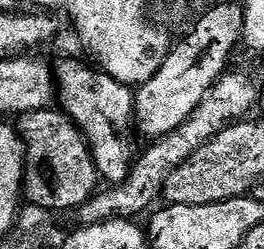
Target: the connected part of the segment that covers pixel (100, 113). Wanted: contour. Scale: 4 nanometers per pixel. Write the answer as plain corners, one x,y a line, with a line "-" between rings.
62,61
56,65
56,101
61,112
67,113
81,129
90,145
92,159
98,168
98,176
110,185
119,185
130,174
136,162
133,137
136,137
136,118
134,101
136,93
133,88
116,79
112,75
99,71
97,68
85,65
82,61

